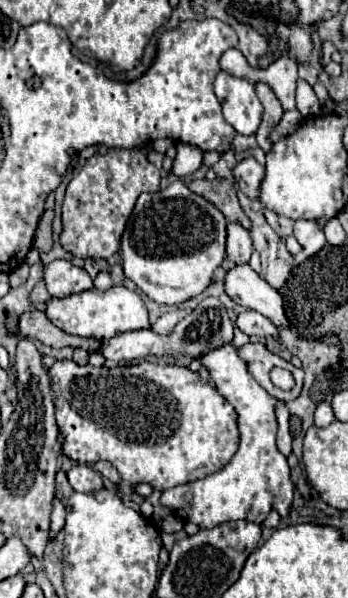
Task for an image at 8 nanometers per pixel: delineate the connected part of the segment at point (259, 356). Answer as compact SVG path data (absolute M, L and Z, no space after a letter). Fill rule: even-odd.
M248 342L246 346L238 348L238 352L240 352L240 356L248 362L250 372L252 372L252 376L258 380L258 384L260 384L262 388L266 388L272 396L276 396L276 398L282 400L282 402L296 400L296 398L300 396L300 392L302 392L302 380L304 380L304 372L302 372L300 368L296 368L296 366L292 366L290 362L282 360L280 356L272 354L264 344L252 344L252 342ZM276 366L278 366L278 368L286 368L286 370L292 372L292 376L294 376L294 380L296 380L296 386L294 386L292 390L284 392L284 390L280 390L280 388L276 388L276 386L272 384L270 372L272 372L272 368L276 368Z

